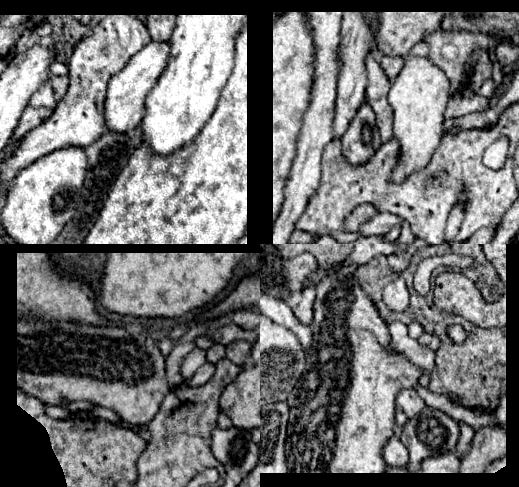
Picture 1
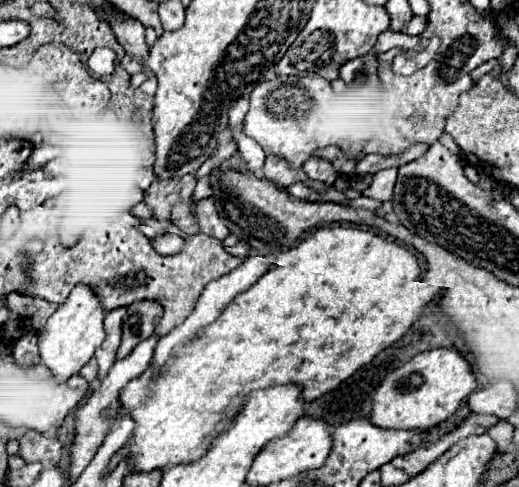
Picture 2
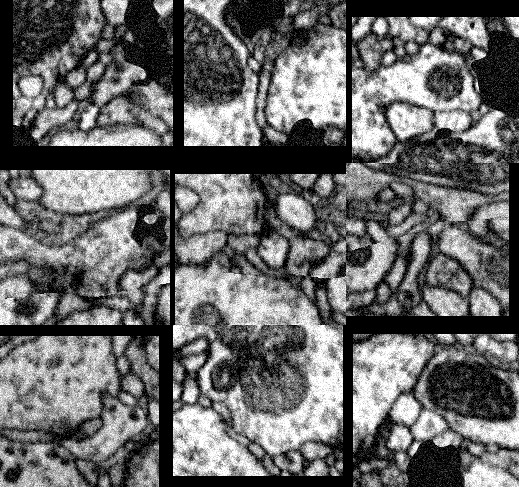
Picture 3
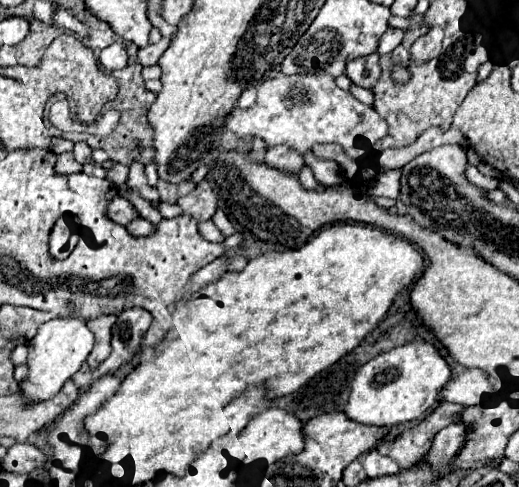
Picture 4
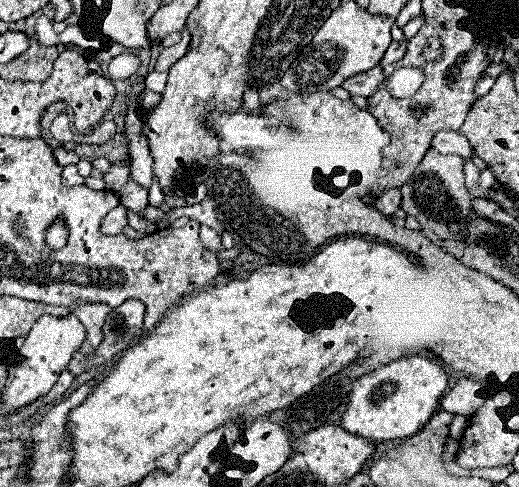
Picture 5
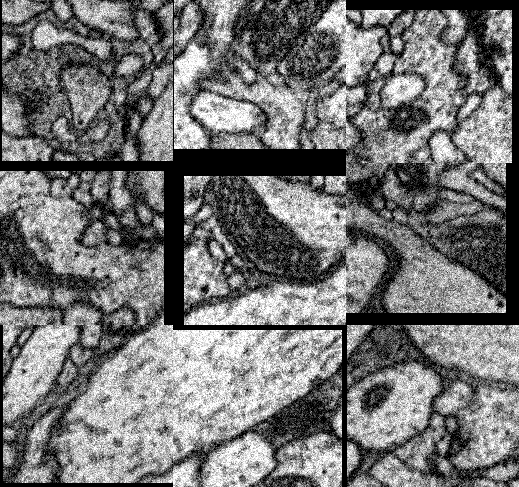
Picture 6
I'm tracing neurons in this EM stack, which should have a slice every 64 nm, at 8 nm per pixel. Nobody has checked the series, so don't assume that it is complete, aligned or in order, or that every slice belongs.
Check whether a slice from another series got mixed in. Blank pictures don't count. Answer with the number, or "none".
3

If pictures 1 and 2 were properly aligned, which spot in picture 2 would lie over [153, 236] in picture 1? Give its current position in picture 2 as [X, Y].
[348, 305]

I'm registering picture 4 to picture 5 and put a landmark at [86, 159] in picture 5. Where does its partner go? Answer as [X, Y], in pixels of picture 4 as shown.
[81, 150]

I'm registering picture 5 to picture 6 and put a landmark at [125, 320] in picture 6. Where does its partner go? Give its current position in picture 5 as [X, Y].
[135, 312]

